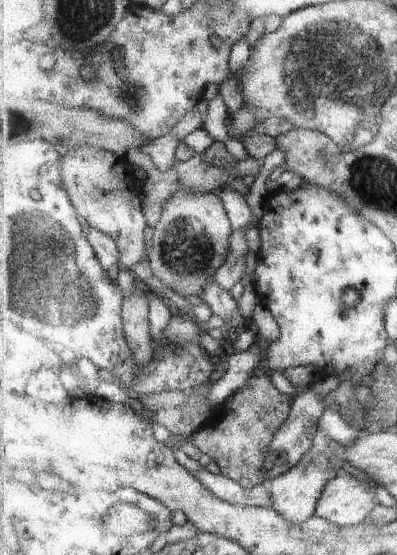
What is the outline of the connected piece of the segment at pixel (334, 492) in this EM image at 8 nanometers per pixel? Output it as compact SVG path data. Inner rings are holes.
M342 471L328 484L316 514L341 527L355 527L369 521L378 505L375 496L375 485Z

